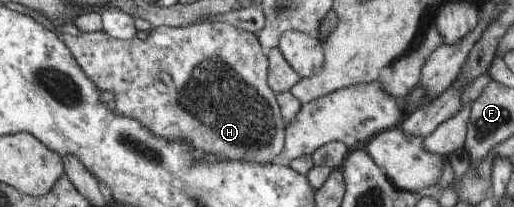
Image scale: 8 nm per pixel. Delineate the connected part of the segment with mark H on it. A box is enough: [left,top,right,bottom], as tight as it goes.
[59,21,285,163]

